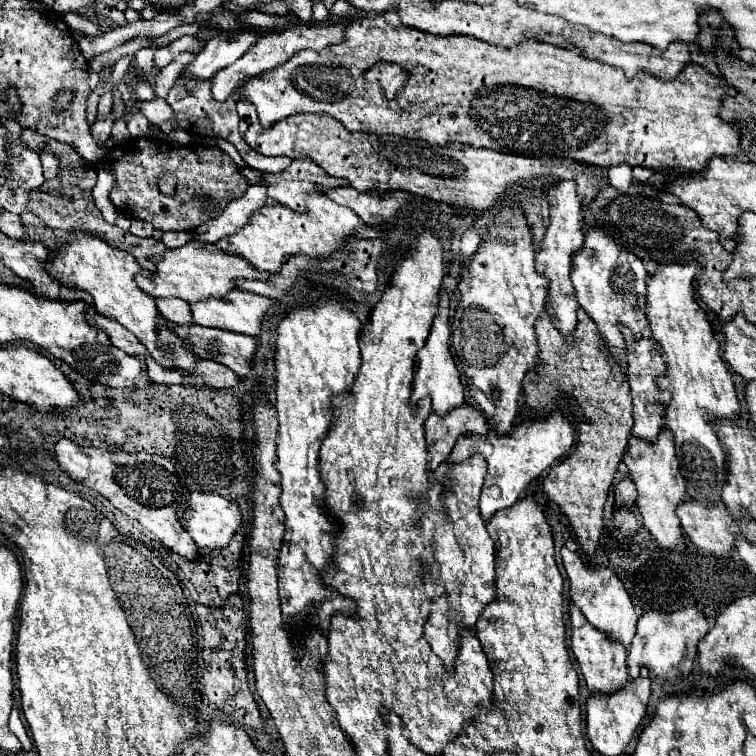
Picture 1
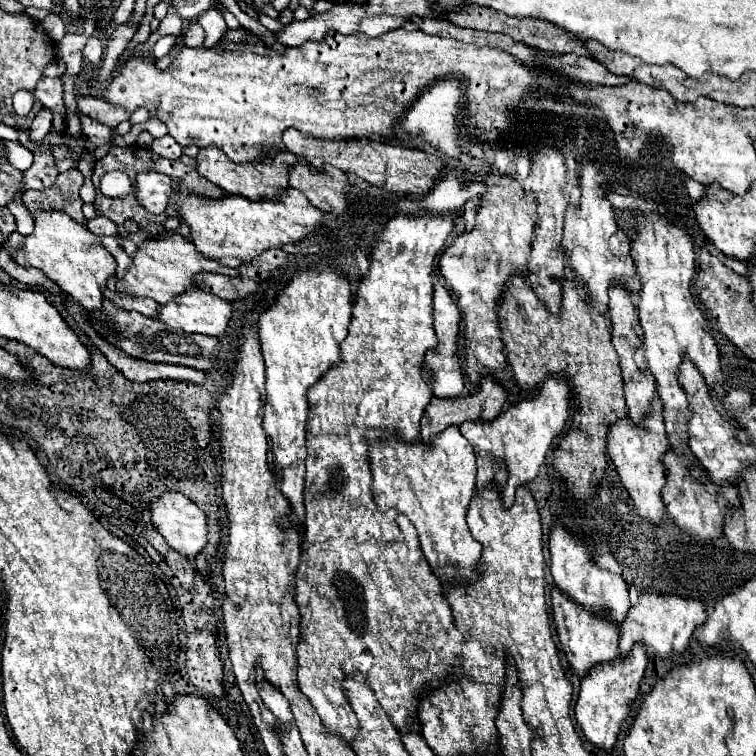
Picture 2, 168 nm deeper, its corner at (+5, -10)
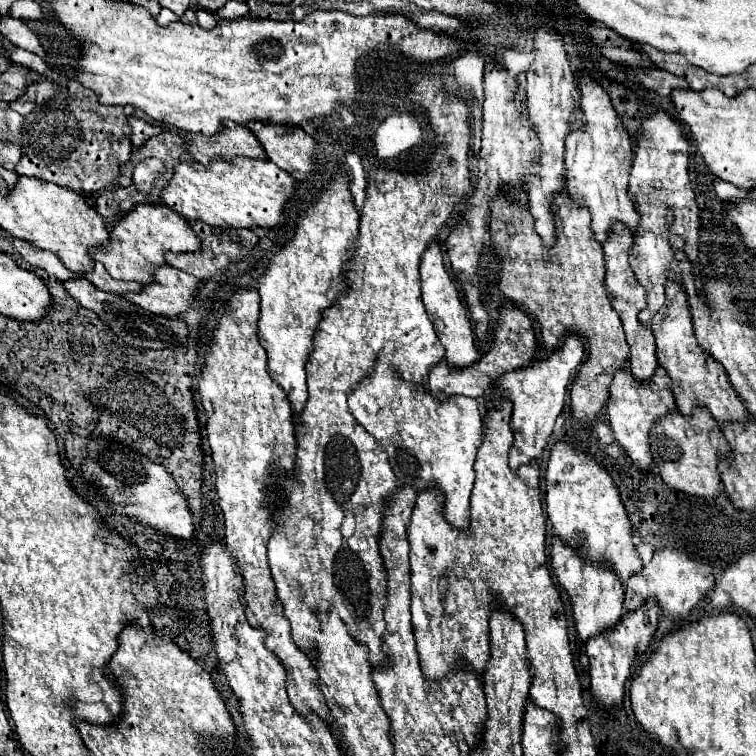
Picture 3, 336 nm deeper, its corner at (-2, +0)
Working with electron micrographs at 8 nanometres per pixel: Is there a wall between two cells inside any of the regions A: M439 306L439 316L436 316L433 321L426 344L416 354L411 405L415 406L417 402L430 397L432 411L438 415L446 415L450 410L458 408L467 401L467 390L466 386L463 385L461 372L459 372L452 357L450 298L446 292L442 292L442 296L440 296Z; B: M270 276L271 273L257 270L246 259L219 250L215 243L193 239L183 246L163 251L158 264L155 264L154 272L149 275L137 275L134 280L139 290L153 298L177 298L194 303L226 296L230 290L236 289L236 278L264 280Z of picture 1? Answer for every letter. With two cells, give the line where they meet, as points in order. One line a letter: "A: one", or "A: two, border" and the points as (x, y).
A: one
B: one

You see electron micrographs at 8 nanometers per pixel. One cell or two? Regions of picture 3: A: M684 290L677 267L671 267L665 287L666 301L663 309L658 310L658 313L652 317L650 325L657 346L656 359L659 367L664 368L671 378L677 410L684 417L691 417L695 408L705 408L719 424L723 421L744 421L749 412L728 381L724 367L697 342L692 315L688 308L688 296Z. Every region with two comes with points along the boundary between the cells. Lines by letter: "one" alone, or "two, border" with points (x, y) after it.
A: one

